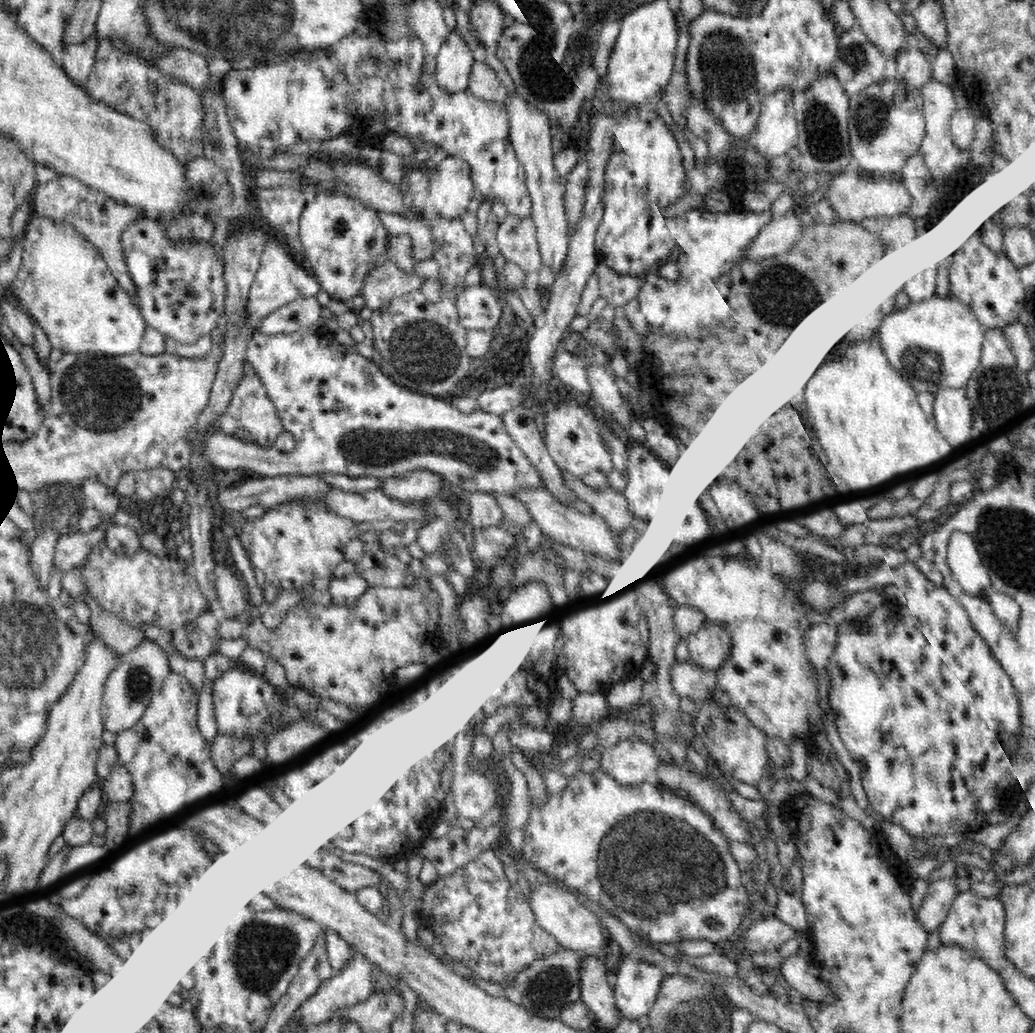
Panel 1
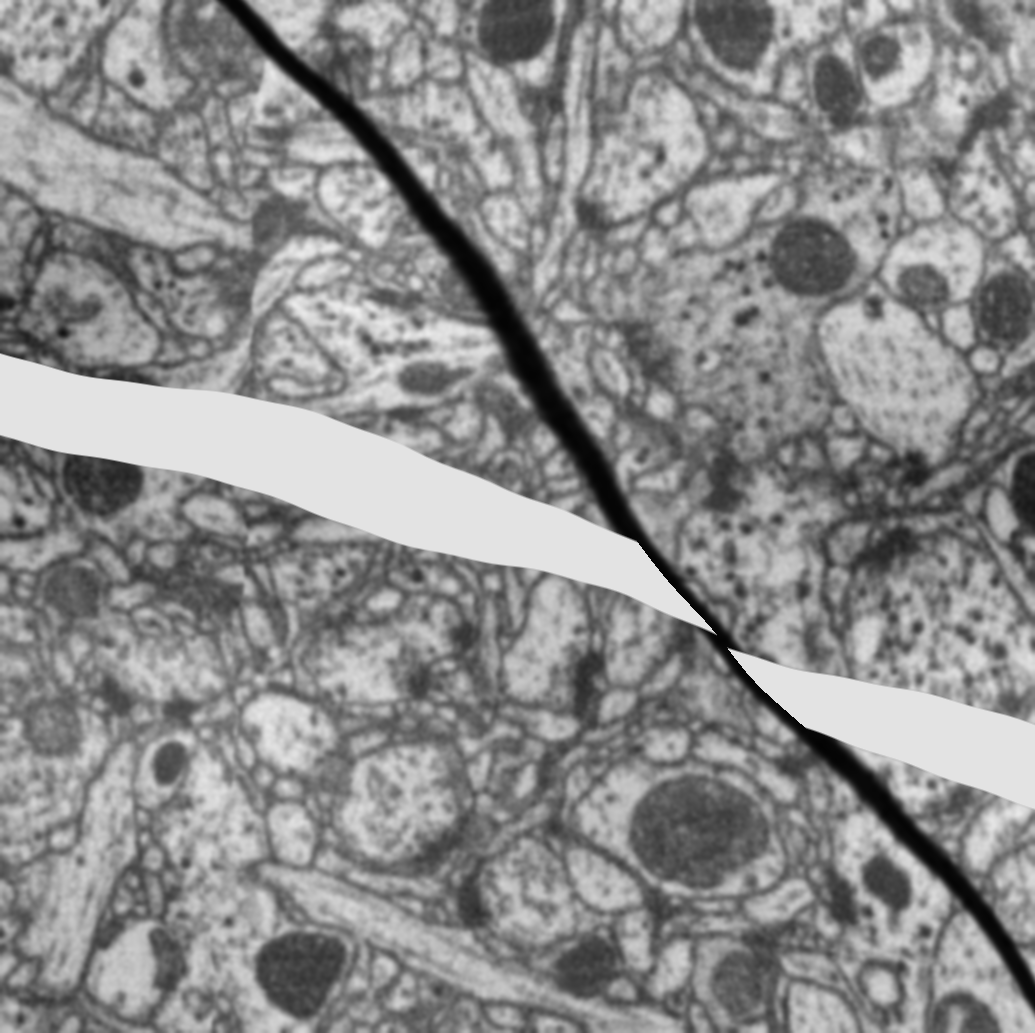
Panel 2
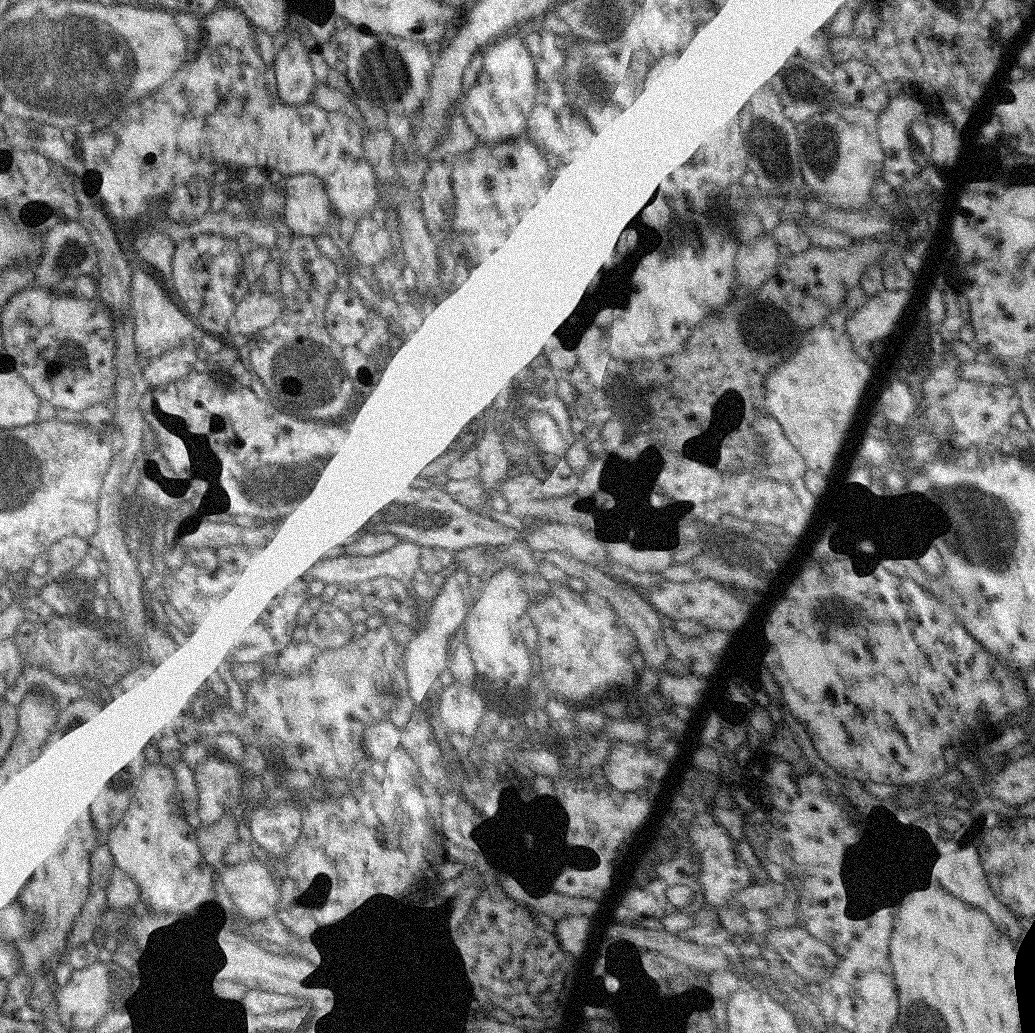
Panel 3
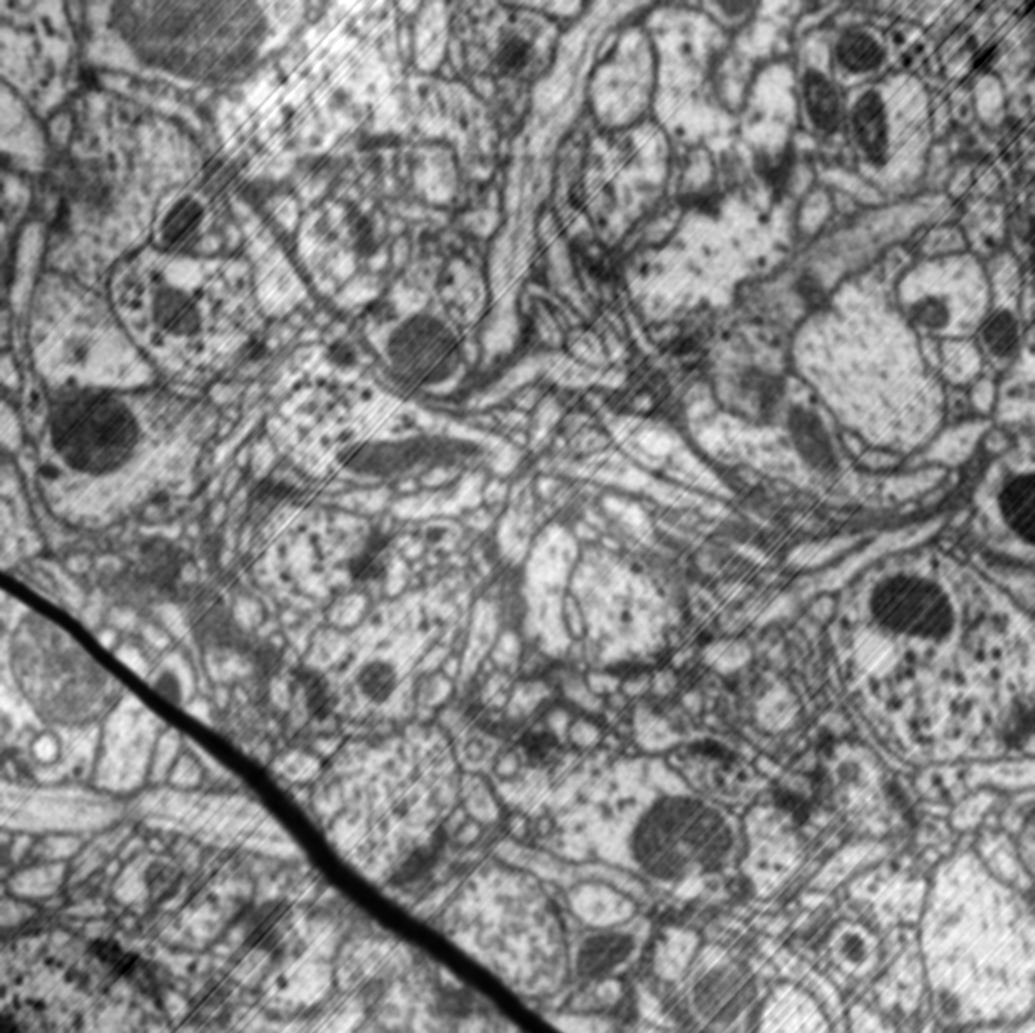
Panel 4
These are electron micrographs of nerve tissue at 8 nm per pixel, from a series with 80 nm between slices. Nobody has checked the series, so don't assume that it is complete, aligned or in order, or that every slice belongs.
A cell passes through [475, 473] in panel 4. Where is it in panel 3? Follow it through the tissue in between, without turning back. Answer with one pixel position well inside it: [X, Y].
[402, 561]

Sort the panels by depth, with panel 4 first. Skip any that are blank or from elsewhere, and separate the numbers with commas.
4, 3, 1, 2

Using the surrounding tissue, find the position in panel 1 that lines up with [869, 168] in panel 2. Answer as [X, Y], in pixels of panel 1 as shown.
[850, 226]

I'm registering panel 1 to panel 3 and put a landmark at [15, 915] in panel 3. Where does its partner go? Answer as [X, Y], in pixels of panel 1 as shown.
[13, 784]

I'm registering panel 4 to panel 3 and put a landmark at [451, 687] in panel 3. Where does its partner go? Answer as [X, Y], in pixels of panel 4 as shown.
[493, 670]

